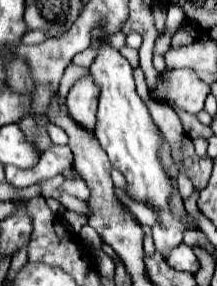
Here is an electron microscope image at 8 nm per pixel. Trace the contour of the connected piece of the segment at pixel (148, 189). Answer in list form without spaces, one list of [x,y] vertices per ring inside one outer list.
[[[103,27],[93,31],[91,47],[97,47],[97,57],[93,59],[89,71],[99,87],[99,111],[97,111],[97,139],[103,151],[109,155],[109,161],[115,169],[119,169],[127,179],[127,195],[135,201],[151,201],[159,209],[161,223],[153,227],[153,243],[155,249],[165,259],[167,253],[181,243],[183,231],[187,229],[179,217],[173,217],[169,211],[169,197],[171,197],[171,183],[167,171],[157,159],[157,147],[161,145],[161,137],[157,125],[153,123],[149,109],[141,101],[135,91],[133,69],[129,61],[107,43],[107,33]]]

